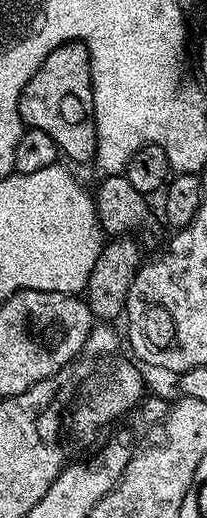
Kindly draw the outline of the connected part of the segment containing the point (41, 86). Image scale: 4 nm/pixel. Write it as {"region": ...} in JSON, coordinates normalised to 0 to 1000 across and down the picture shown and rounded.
{"region":[[[372,79],[353,83],[300,83],[271,95],[251,95],[232,102],[232,110],[203,114],[203,122],[174,133],[174,141],[155,141],[155,149],[130,156],[116,164],[116,172],[97,180],[97,187],[87,189],[87,226],[126,245],[169,245],[213,257],[232,257],[232,264],[251,264],[251,272],[271,272],[285,293],[295,293],[314,305],[324,299],[329,305],[362,307],[377,315],[415,315],[430,307],[440,313],[440,309],[459,305],[464,270],[454,266],[454,189],[444,187],[444,156],[435,154],[435,104],[401,83]]]}

